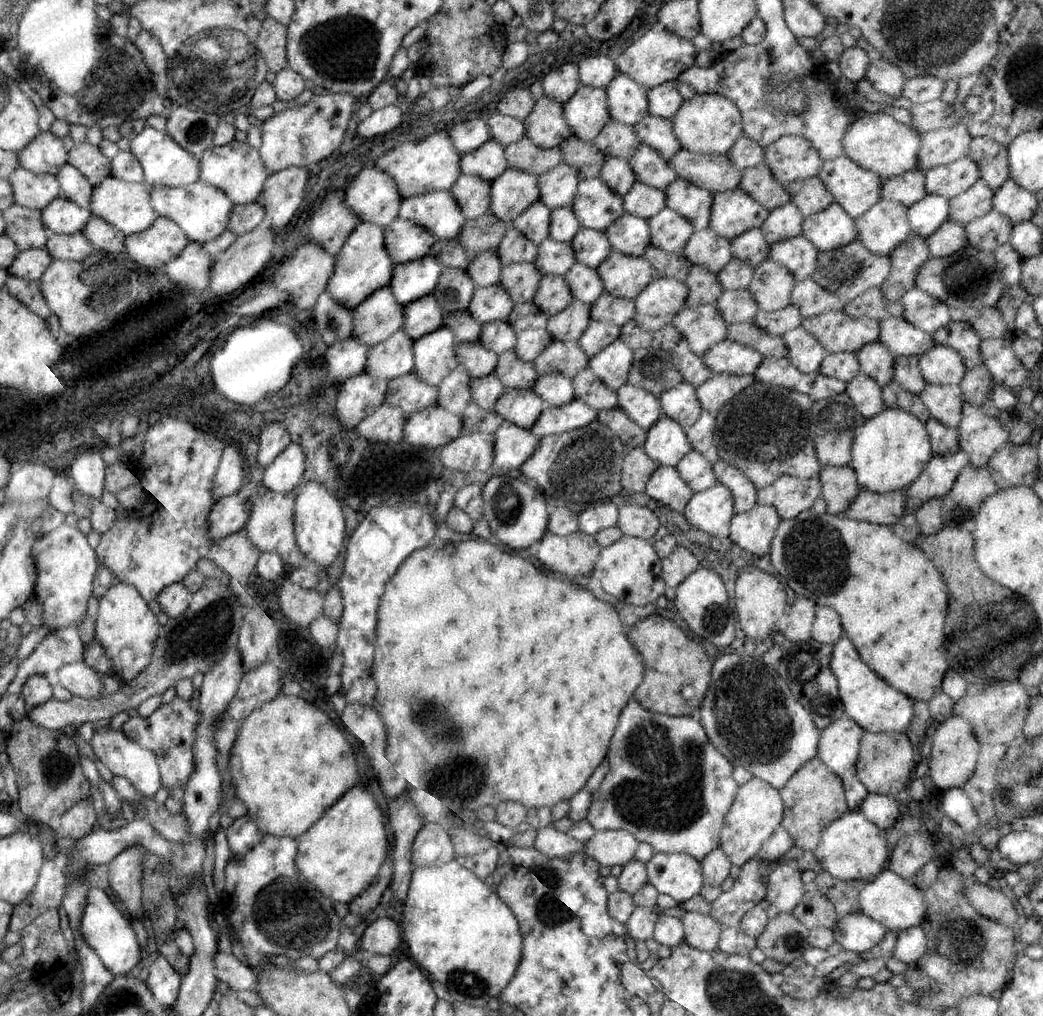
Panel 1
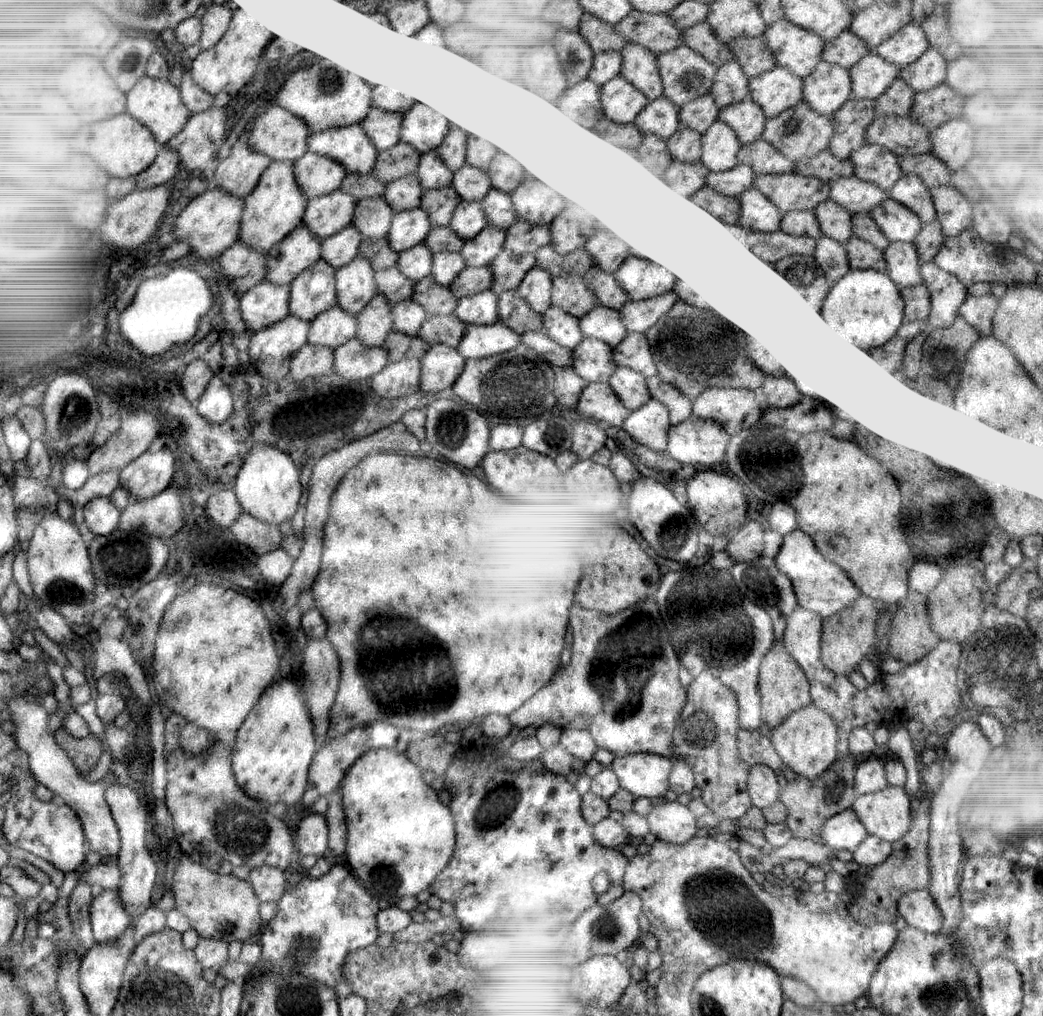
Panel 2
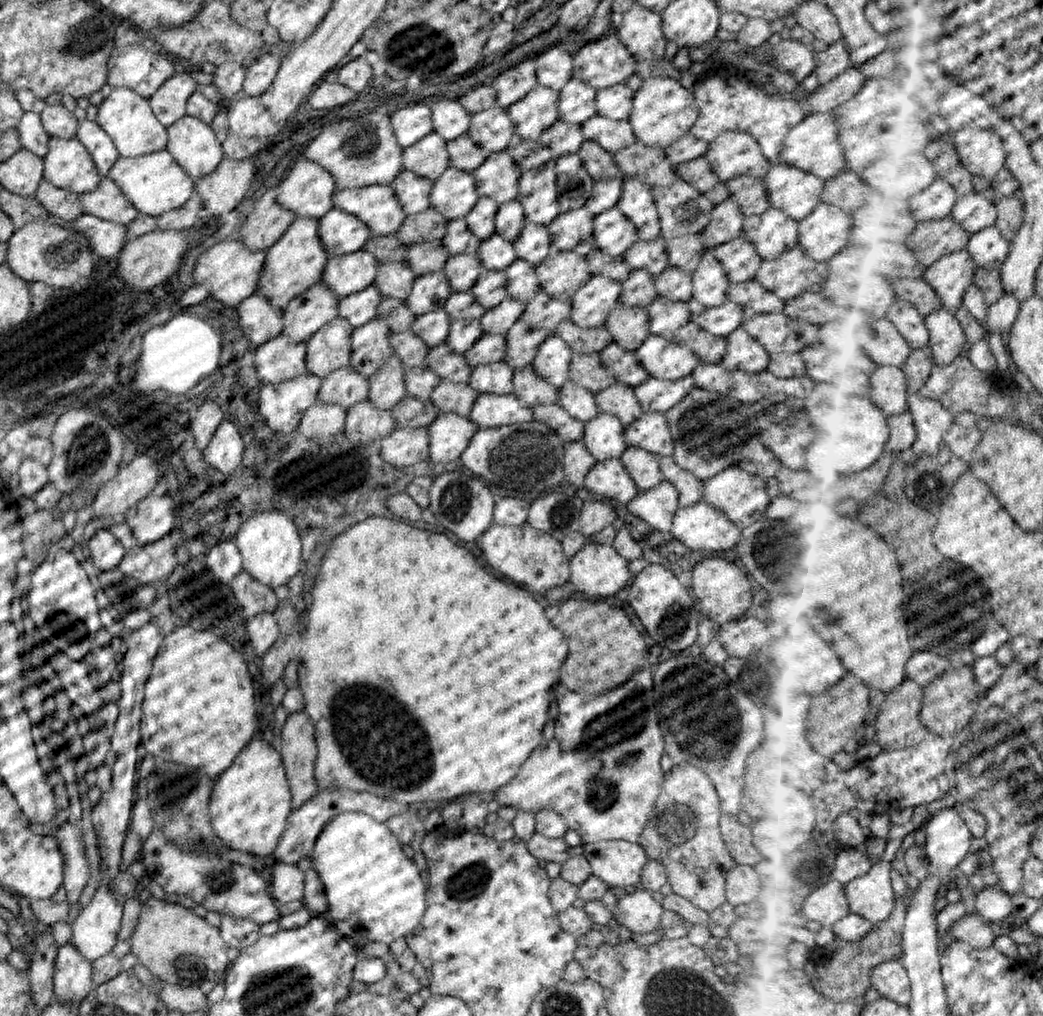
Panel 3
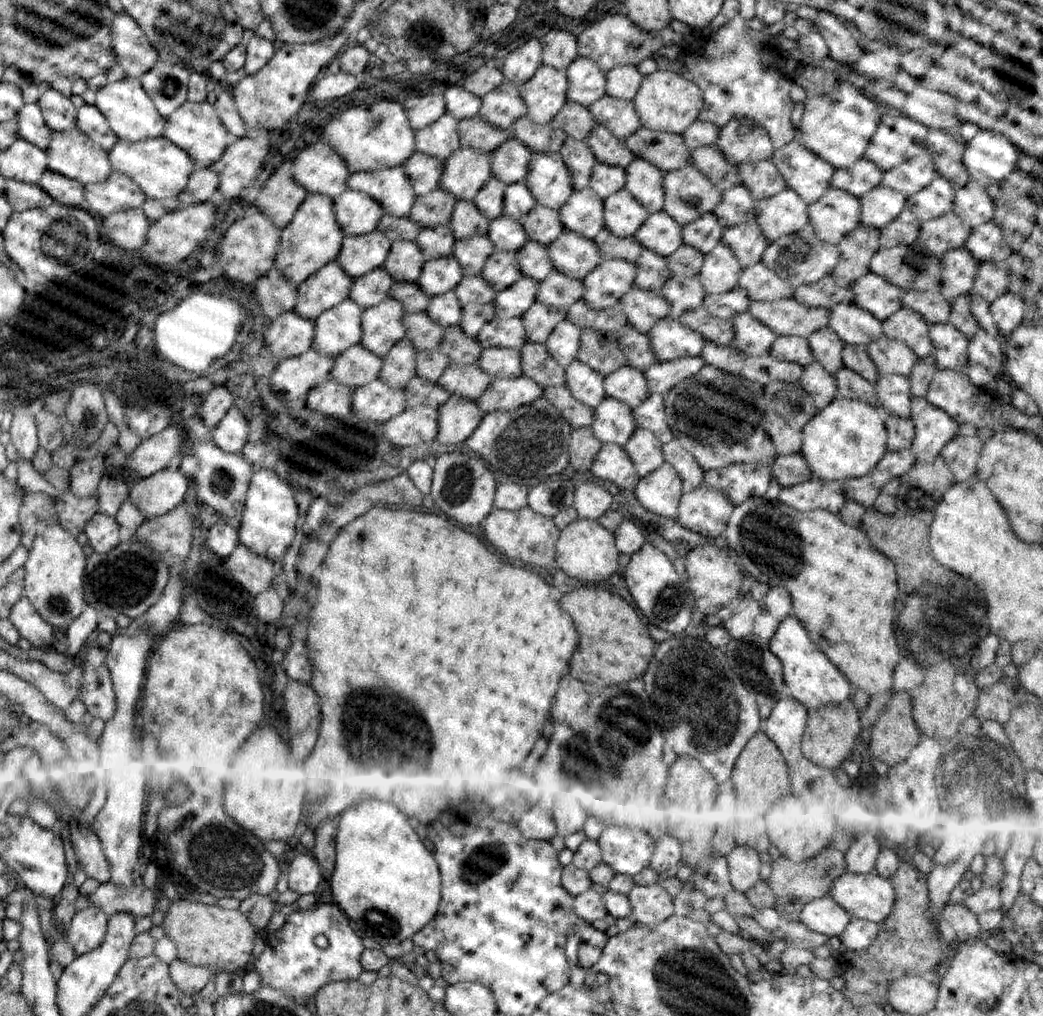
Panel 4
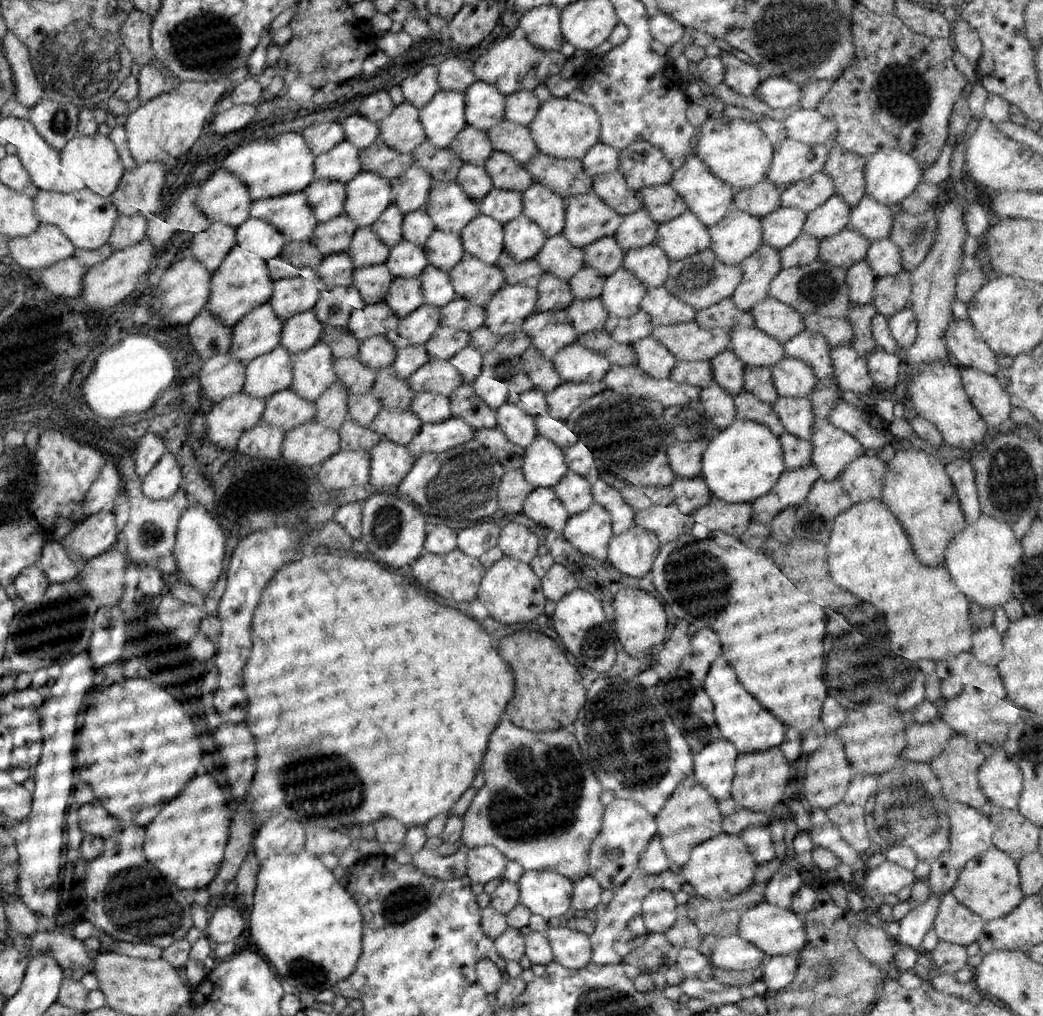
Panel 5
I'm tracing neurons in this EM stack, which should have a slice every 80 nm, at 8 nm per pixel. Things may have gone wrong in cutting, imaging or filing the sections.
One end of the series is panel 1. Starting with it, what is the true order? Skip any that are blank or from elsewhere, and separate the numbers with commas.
1, 5, 4, 2, 3

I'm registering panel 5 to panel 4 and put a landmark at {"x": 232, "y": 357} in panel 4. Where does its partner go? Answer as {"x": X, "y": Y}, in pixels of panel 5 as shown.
{"x": 155, "y": 407}

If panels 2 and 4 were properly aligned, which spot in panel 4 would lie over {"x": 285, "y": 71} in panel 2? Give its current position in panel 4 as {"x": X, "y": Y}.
{"x": 322, "y": 112}

